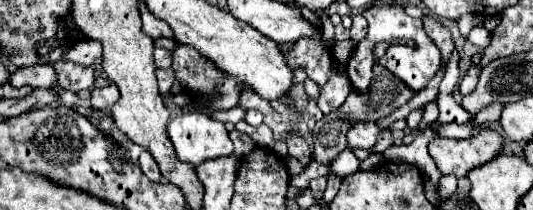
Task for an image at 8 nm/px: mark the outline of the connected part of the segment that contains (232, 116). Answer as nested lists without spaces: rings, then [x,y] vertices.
[[[237,106],[237,108],[233,108],[233,110],[211,112],[210,116],[213,116],[215,120],[221,120],[221,122],[233,122],[233,124],[237,124],[239,120],[245,118],[245,110]]]

